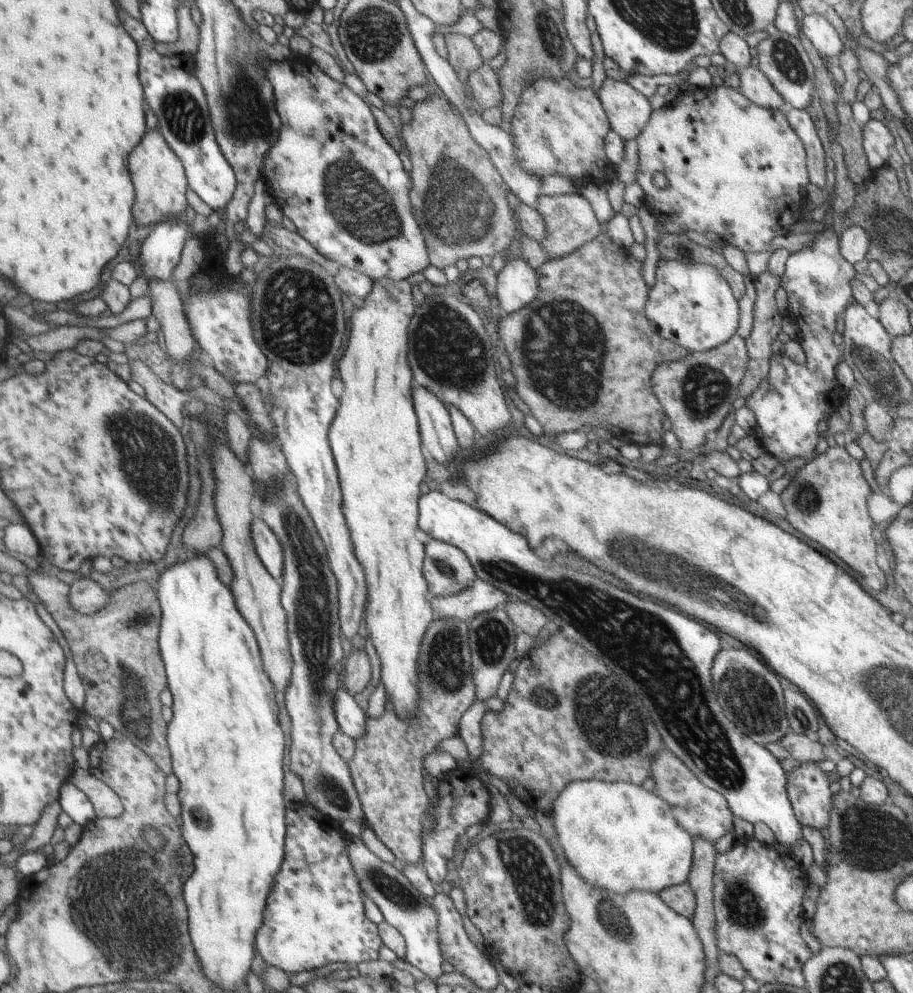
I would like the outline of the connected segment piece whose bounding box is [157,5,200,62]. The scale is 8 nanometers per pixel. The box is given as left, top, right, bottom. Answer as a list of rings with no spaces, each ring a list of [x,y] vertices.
[[[180,6],[178,10],[178,21],[179,21],[179,40],[177,42],[157,42],[157,53],[165,54],[165,56],[175,56],[179,58],[179,55],[184,53],[190,53],[192,57],[194,57],[195,62],[195,54],[197,53],[199,47],[199,36],[200,36],[200,27],[197,27],[193,20],[193,16],[191,16],[191,10],[187,8],[187,6]]]

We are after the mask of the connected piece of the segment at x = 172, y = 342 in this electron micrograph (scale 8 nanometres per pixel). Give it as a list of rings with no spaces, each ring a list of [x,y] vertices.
[[[171,280],[151,281],[149,293],[153,297],[153,316],[161,324],[167,354],[177,361],[190,363],[196,336],[186,315],[183,295]]]

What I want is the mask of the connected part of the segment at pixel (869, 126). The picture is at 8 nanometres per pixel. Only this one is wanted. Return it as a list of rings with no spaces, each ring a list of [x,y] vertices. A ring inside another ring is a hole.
[[[869,119],[862,127],[864,130],[864,151],[868,157],[869,166],[873,169],[886,165],[889,158],[889,148],[893,146],[891,133],[881,121]]]

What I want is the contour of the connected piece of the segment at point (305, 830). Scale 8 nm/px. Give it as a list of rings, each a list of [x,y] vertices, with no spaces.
[[[302,804],[297,810],[295,810],[295,808],[289,808],[286,818],[286,822],[289,825],[289,832],[285,845],[286,855],[284,856],[282,869],[276,876],[272,894],[268,898],[268,906],[264,912],[264,926],[257,932],[256,950],[259,952],[260,956],[266,964],[269,964],[271,967],[277,968],[288,975],[295,974],[295,972],[305,972],[305,970],[315,970],[315,968],[325,966],[325,964],[329,964],[329,962],[343,961],[359,965],[365,961],[374,961],[377,959],[377,950],[381,948],[382,942],[379,942],[380,936],[377,936],[378,928],[375,928],[376,924],[371,924],[371,922],[363,916],[363,906],[361,906],[362,892],[359,892],[359,879],[357,878],[356,870],[353,868],[353,863],[351,862],[348,853],[348,841],[343,840],[343,836],[341,836],[339,830],[335,830],[335,828],[328,825],[323,826],[321,824],[321,819],[322,817],[308,805]]]

